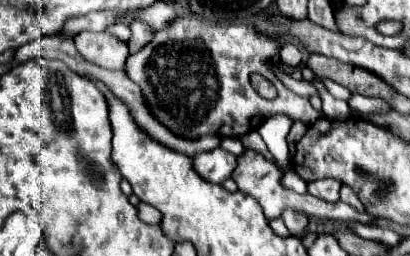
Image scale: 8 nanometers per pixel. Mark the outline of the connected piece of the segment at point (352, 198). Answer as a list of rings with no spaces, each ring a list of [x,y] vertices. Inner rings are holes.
[[[343,186],[343,188],[341,188],[341,202],[345,202],[345,204],[353,206],[355,210],[363,212],[363,204],[359,202],[359,198],[355,196],[355,192],[353,192],[349,186]]]

